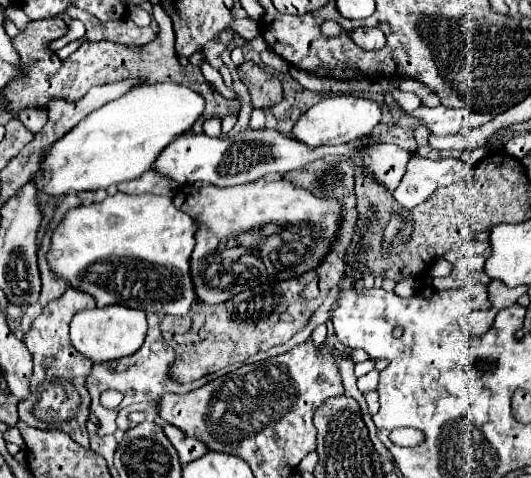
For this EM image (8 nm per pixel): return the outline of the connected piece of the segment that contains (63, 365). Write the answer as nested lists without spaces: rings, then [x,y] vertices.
[[[66,289],[66,293],[60,297],[60,299],[56,299],[56,301],[52,301],[44,311],[42,311],[42,315],[34,321],[34,325],[30,327],[30,331],[28,333],[24,333],[24,345],[26,345],[26,349],[32,353],[32,357],[34,357],[34,371],[32,371],[32,381],[30,381],[30,395],[26,397],[26,399],[20,399],[18,401],[18,417],[20,417],[20,421],[26,421],[28,425],[32,425],[32,427],[48,427],[48,423],[42,423],[42,421],[36,421],[34,419],[34,415],[32,415],[32,411],[34,411],[34,407],[38,404],[38,398],[34,395],[34,391],[40,387],[40,383],[46,379],[46,377],[64,377],[64,379],[68,379],[68,381],[72,381],[72,383],[86,383],[86,377],[90,375],[90,371],[92,371],[92,367],[90,367],[90,363],[84,359],[84,357],[80,357],[76,351],[74,351],[74,347],[72,347],[72,343],[70,343],[70,319],[74,317],[74,313],[78,313],[78,311],[82,311],[82,309],[92,309],[96,305],[96,301],[94,301],[94,297],[90,299],[90,295],[86,295],[86,293],[82,293],[82,291],[74,291],[74,289]]]

